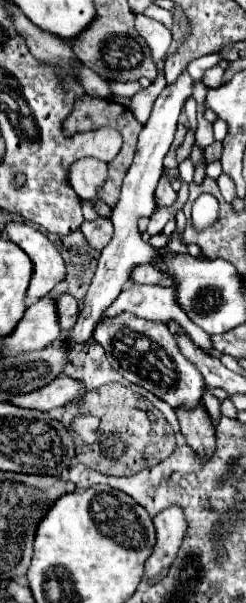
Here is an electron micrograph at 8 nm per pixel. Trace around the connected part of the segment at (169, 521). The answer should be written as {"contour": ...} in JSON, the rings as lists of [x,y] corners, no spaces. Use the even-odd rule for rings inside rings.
{"contour":[[[169,506],[153,518],[153,524],[157,532],[157,544],[145,562],[145,574],[141,582],[155,580],[165,568],[171,566],[185,532],[185,516],[179,506]]]}

